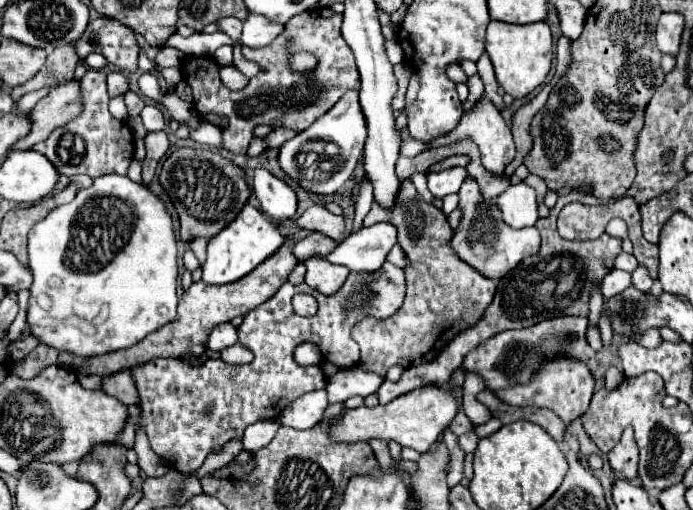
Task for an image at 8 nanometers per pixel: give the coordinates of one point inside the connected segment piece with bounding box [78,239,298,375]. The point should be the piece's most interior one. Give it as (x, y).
(202, 306)

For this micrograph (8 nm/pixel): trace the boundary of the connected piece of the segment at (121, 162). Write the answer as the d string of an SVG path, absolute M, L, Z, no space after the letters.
M96 69L86 71L86 75L82 77L82 99L84 99L84 113L78 115L72 123L58 127L46 141L34 145L34 151L40 151L42 155L46 155L48 161L62 175L78 175L78 173L86 173L90 177L100 177L108 173L126 175L132 163L134 141L132 141L132 133L128 125L122 121L116 121L108 111L110 97L106 93L104 71L96 71Z

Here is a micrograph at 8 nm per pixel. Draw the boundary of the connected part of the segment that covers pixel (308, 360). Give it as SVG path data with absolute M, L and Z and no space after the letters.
M302 343L296 347L294 359L298 365L318 365L322 363L322 353L312 343Z

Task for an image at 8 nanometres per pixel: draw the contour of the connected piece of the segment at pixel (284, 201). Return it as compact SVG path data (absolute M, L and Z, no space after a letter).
M254 169L252 175L254 193L262 209L274 219L294 217L296 213L296 193L278 177L266 169Z

